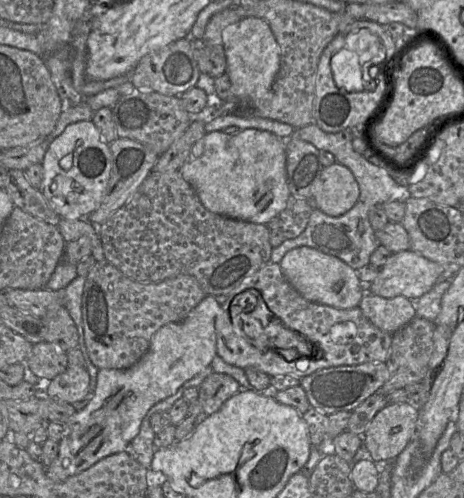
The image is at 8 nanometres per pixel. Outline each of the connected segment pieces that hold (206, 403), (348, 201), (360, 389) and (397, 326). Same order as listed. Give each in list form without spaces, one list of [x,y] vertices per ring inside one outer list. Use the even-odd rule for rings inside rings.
[[[212,373],[197,389],[203,413],[210,416],[242,388],[233,377],[222,373]]]
[[[335,162],[321,171],[314,183],[311,200],[325,214],[338,217],[351,210],[360,196],[360,187],[352,171]]]
[[[368,362],[318,370],[300,380],[311,407],[330,415],[340,411],[352,412],[370,395],[378,392],[387,379],[385,362]]]
[[[366,293],[358,307],[377,328],[394,334],[416,317],[414,301],[403,297],[384,298]]]

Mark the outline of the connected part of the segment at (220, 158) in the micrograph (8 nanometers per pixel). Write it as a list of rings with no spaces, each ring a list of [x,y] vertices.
[[[245,129],[238,134],[227,134],[223,131],[206,133],[193,147],[194,156],[187,158],[178,171],[209,211],[233,219],[267,224],[286,207],[291,195],[286,173],[286,140],[271,132],[257,129]]]

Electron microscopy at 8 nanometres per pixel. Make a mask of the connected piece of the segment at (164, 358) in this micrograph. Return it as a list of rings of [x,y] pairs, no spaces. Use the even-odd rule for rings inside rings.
[[[207,295],[180,322],[162,326],[152,337],[148,351],[127,369],[101,368],[92,400],[64,424],[59,454],[46,468],[47,476],[60,482],[77,475],[101,459],[125,451],[137,436],[148,410],[175,394],[187,381],[211,365],[217,354],[215,318],[222,306]]]

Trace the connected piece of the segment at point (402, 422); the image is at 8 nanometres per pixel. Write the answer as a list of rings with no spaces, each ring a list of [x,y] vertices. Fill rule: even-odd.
[[[412,403],[388,404],[371,420],[362,443],[374,462],[394,460],[416,435],[419,410]]]

